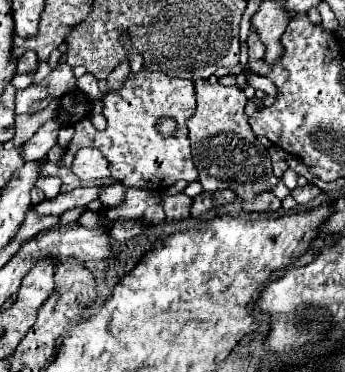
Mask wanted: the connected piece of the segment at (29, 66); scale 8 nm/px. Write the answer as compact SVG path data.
M26 53L18 59L18 73L36 73L38 69L38 57L34 57L34 53Z

